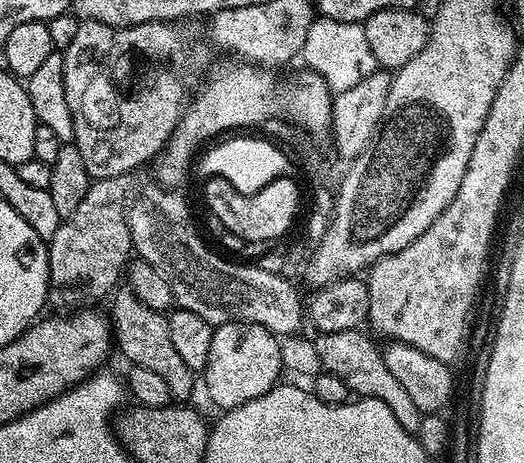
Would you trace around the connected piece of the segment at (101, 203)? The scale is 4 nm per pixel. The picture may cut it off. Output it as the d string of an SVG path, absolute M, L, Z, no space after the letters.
M122 173L92 180L85 199L71 215L64 217L61 227L57 227L57 235L53 235L47 246L51 284L47 299L52 306L55 304L59 308L56 310L78 311L94 306L99 303L95 301L103 296L106 298L120 284L118 281L133 257L127 211L136 192L135 179L130 173Z

